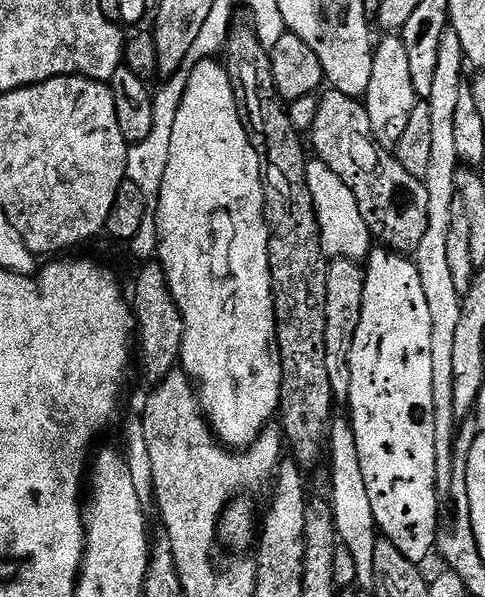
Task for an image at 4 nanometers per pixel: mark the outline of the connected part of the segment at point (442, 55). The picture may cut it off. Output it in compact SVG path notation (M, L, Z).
M450 28L443 32L443 36L439 40L439 61L435 63L435 76L431 80L431 96L427 99L429 111L431 112L431 160L427 167L427 176L424 178L425 187L427 188L427 232L423 232L423 240L419 240L419 248L415 255L417 263L417 271L419 272L419 280L423 280L423 296L427 296L427 309L431 312L431 400L435 400L435 476L437 477L438 495L448 495L452 484L452 462L453 462L453 441L455 431L459 426L459 419L455 416L455 331L459 329L459 316L461 315L461 299L463 297L459 292L455 292L455 280L451 277L451 267L447 261L447 232L451 229L451 204L457 196L457 171L459 163L457 153L455 152L455 108L459 108L459 92L463 88L461 82L461 73L467 70L465 61L465 53L463 52L463 44L459 44L459 36L455 36L455 32Z

